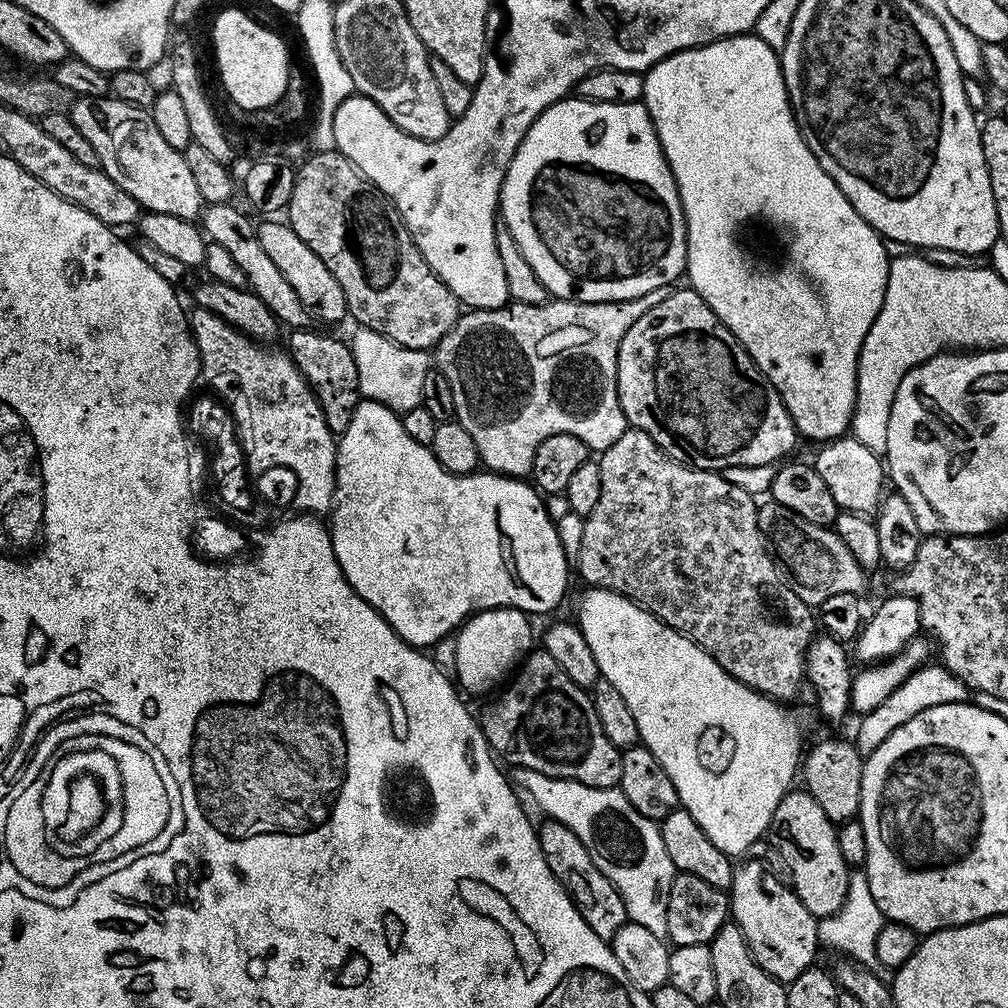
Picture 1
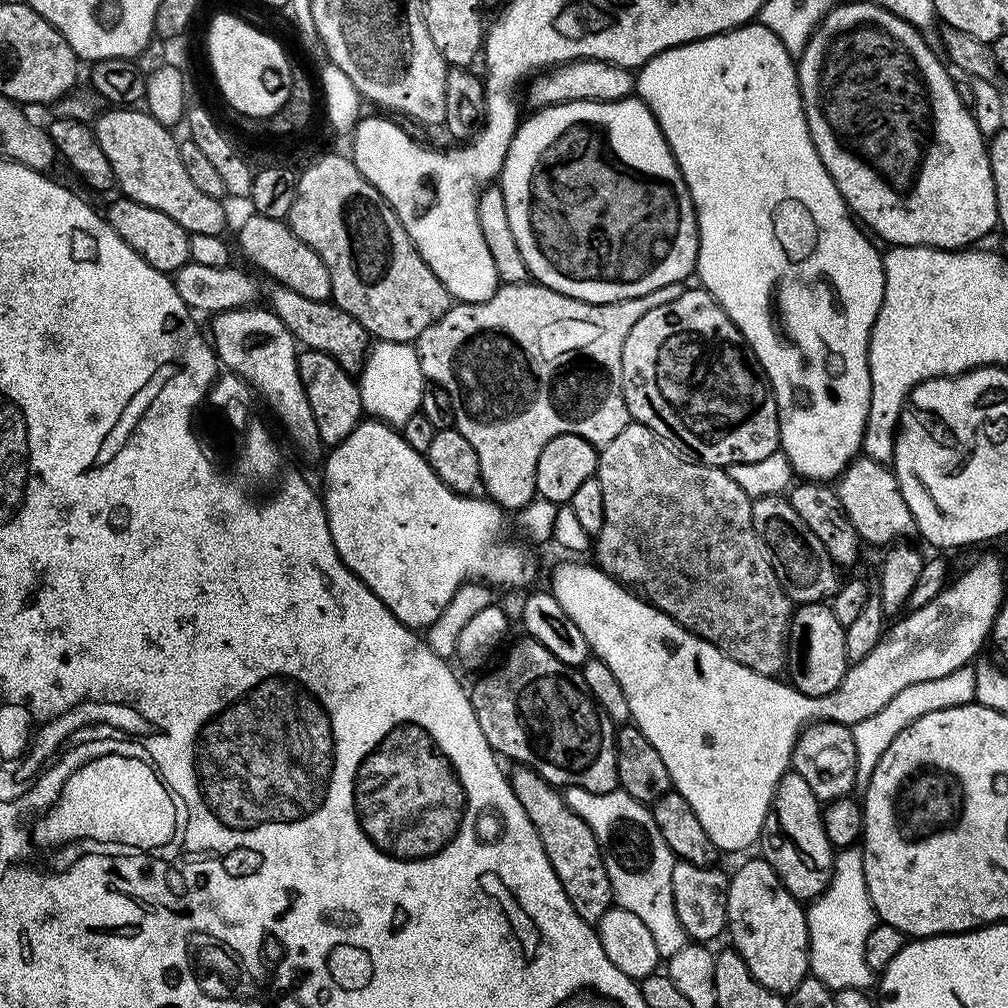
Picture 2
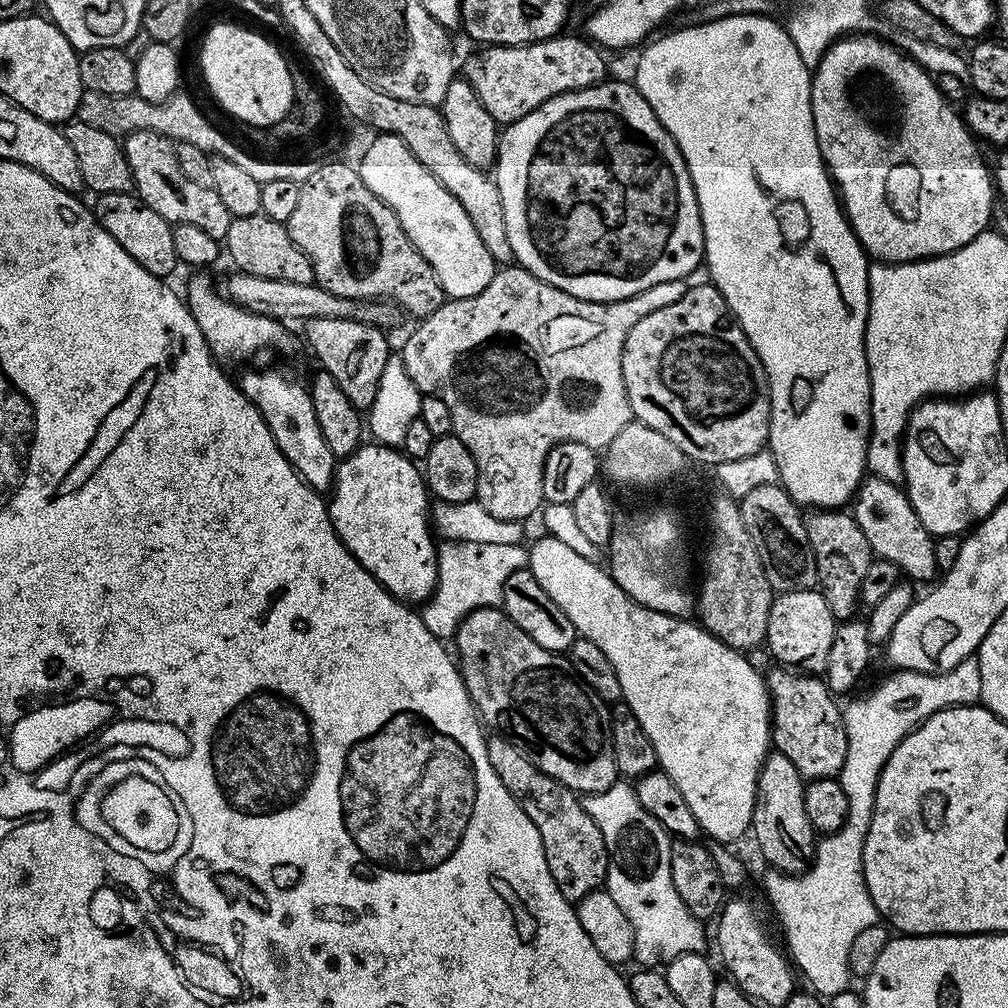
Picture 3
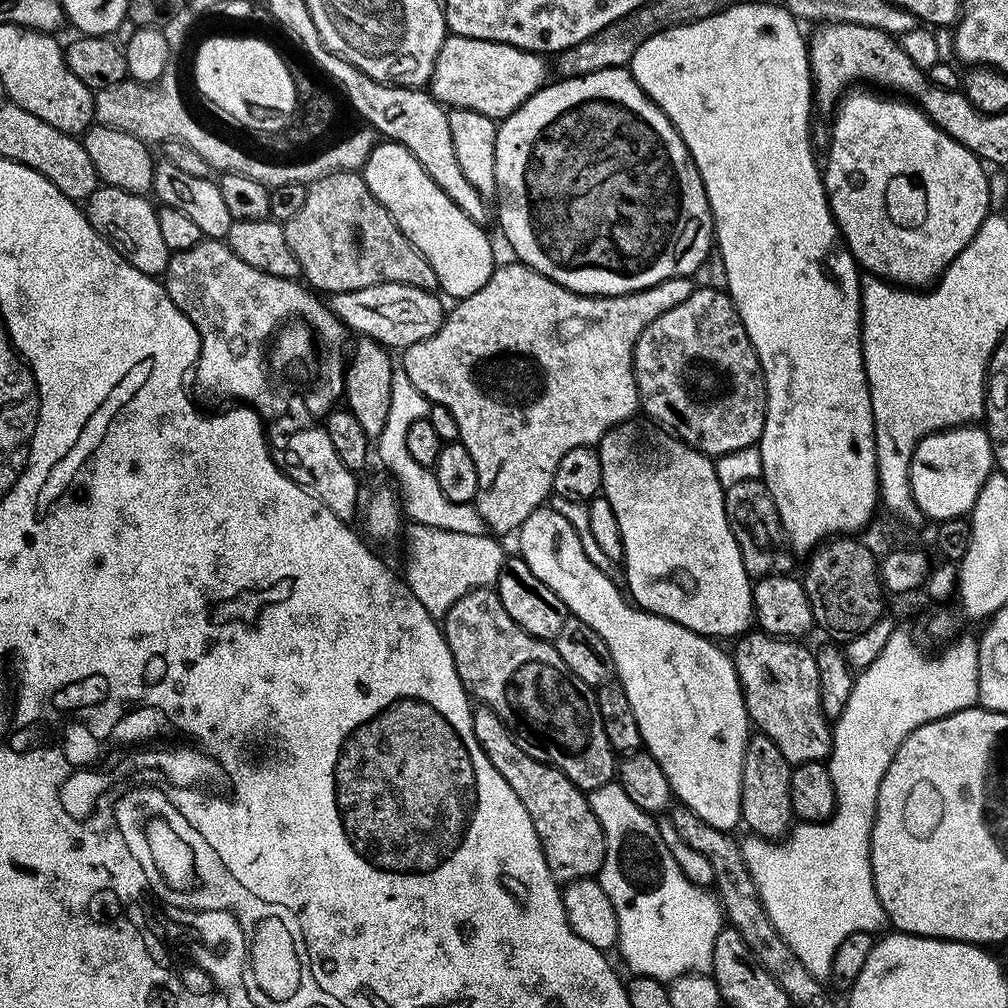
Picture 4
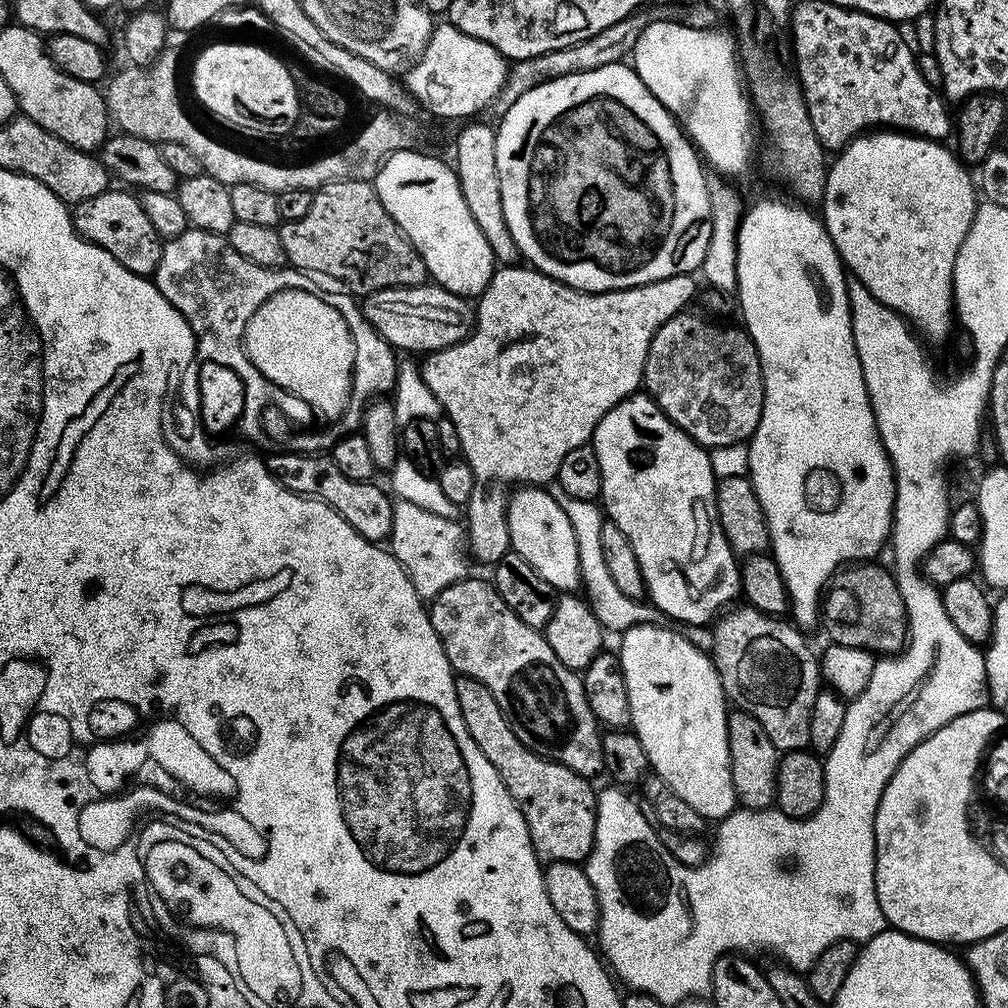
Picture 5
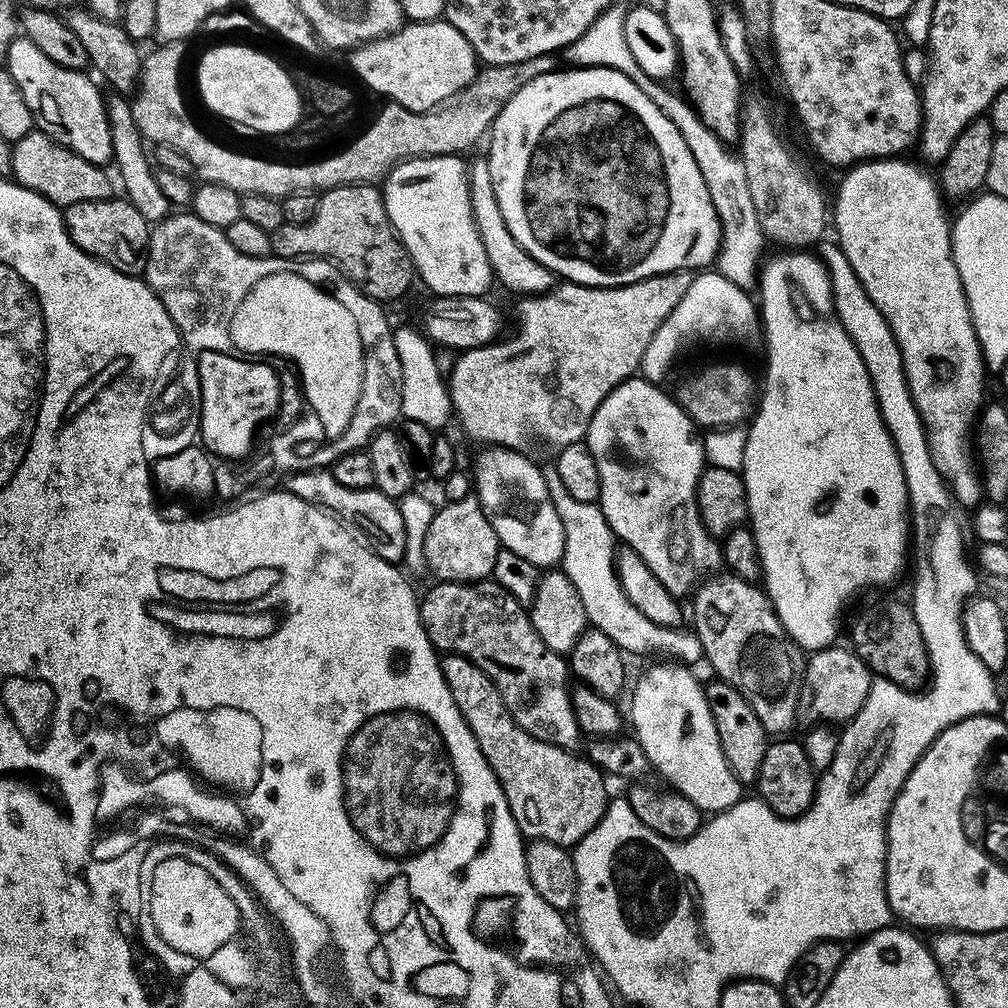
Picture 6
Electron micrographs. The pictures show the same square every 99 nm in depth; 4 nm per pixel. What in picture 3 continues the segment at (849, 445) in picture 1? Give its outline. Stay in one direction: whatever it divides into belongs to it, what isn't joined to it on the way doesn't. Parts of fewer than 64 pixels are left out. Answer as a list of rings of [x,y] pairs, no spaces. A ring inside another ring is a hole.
[[[869,475],[854,497],[855,504],[856,521],[862,526],[862,534],[866,534],[866,542],[870,542],[873,557],[894,562],[909,581],[937,579],[936,541],[926,526],[922,526],[922,518],[918,518],[907,491],[900,484]]]

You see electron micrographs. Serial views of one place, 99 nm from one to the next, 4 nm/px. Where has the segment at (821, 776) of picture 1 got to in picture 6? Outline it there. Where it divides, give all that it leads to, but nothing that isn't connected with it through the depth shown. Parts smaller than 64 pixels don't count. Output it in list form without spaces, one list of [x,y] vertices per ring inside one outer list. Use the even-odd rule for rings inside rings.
[[[713,574],[691,593],[692,624],[698,642],[702,642],[704,660],[716,671],[715,675],[724,683],[734,686],[746,702],[754,709],[754,714],[762,722],[769,737],[780,738],[798,724],[798,649],[786,634],[776,612],[772,609],[767,595],[755,583],[731,574]]]

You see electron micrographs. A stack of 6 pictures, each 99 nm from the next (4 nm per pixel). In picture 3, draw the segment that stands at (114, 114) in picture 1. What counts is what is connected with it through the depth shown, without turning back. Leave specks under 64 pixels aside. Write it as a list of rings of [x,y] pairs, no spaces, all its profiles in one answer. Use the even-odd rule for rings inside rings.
[[[138,130],[129,132],[123,137],[122,143],[135,195],[139,196],[142,203],[162,214],[162,218],[166,218],[171,225],[187,222],[190,226],[200,227],[205,234],[210,234],[210,238],[223,242],[233,219],[230,210],[226,210],[225,204],[211,187],[197,186],[190,178],[186,178],[186,174],[182,174],[178,158],[174,158],[173,141],[157,132]]]

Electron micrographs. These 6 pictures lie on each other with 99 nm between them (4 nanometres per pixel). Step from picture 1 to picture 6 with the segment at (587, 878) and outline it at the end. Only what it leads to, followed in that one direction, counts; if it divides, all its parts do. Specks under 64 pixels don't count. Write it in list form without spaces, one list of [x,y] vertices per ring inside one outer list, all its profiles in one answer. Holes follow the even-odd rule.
[[[448,654],[441,659],[440,669],[442,678],[446,678],[446,686],[450,686],[454,706],[458,706],[490,770],[494,770],[498,782],[504,788],[506,802],[510,806],[510,814],[514,814],[521,836],[532,842],[544,841],[568,850],[586,834],[590,834],[590,830],[594,830],[594,826],[598,826],[598,822],[604,817],[604,812],[610,803],[608,788],[604,785],[605,773],[601,772],[591,760],[587,758],[579,760],[575,751],[547,744],[526,734],[526,730],[519,728],[514,718],[506,710],[502,702],[502,694],[498,694],[498,686],[494,686],[490,677],[482,670],[478,670],[474,662],[470,662],[464,656]]]

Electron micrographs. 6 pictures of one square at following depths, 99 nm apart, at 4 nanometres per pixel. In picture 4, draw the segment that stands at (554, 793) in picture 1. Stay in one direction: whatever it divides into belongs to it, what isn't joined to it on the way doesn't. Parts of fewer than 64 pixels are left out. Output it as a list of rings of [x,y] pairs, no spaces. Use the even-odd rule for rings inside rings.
[[[610,783],[601,788],[595,788],[588,796],[588,805],[592,807],[593,814],[598,818],[598,822],[604,827],[604,864],[600,867],[598,873],[598,881],[604,888],[607,898],[613,904],[614,914],[617,915],[617,940],[615,947],[620,950],[620,956],[628,963],[629,973],[645,976],[646,978],[654,978],[655,980],[663,980],[671,982],[680,976],[685,976],[687,972],[703,972],[707,973],[712,967],[712,951],[714,950],[714,938],[718,938],[722,927],[722,909],[719,900],[711,891],[703,892],[699,888],[699,883],[693,882],[689,877],[685,876],[684,871],[674,862],[672,857],[672,848],[670,844],[660,837],[660,828],[655,824],[653,817],[647,812],[643,812],[638,806],[634,806],[634,802],[630,802],[630,798],[626,798],[626,790],[622,790],[622,786],[618,783]]]

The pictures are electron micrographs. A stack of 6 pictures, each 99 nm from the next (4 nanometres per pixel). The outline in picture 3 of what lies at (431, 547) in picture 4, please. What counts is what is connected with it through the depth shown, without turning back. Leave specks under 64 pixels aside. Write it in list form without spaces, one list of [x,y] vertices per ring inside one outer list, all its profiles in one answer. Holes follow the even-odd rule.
[[[443,541],[436,548],[436,588],[423,601],[419,609],[426,630],[442,642],[453,639],[458,626],[479,608],[494,608],[503,605],[504,587],[514,570],[528,567],[528,548],[523,543],[498,545],[497,543]]]

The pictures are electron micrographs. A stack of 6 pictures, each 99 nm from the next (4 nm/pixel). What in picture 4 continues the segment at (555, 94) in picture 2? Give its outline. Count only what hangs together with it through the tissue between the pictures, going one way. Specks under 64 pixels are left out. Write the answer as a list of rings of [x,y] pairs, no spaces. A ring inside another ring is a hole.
[[[448,34],[445,35],[444,45],[432,71],[430,91],[433,98],[449,109],[478,110],[478,114],[486,114],[492,120],[499,122],[505,120],[510,114],[514,114],[514,110],[518,110],[539,88],[544,87],[546,83],[544,75],[548,72],[544,60],[543,55],[527,52],[509,44],[486,42],[478,38]]]

